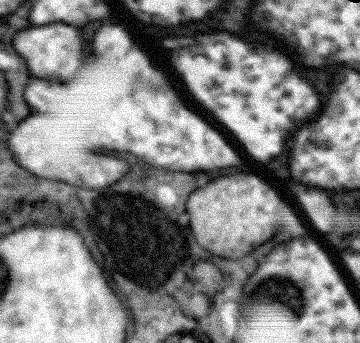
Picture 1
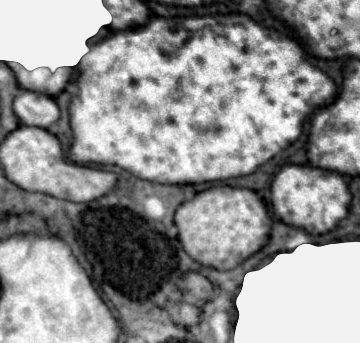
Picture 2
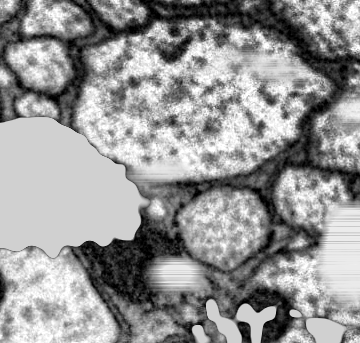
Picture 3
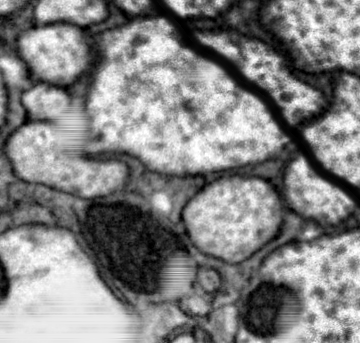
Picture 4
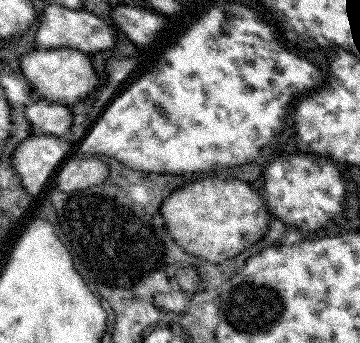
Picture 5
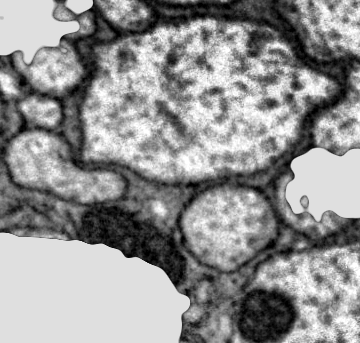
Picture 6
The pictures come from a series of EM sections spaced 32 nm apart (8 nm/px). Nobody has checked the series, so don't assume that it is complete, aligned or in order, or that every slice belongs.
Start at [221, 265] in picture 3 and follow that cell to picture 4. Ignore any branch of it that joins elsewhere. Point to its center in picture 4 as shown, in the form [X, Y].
[235, 217]

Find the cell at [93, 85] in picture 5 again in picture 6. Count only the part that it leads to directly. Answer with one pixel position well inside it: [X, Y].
[53, 67]

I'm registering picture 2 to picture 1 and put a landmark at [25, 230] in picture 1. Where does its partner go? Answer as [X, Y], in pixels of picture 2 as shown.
[13, 241]

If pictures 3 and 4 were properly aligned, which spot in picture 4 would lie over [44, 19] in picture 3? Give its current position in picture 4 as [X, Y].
[57, 4]

